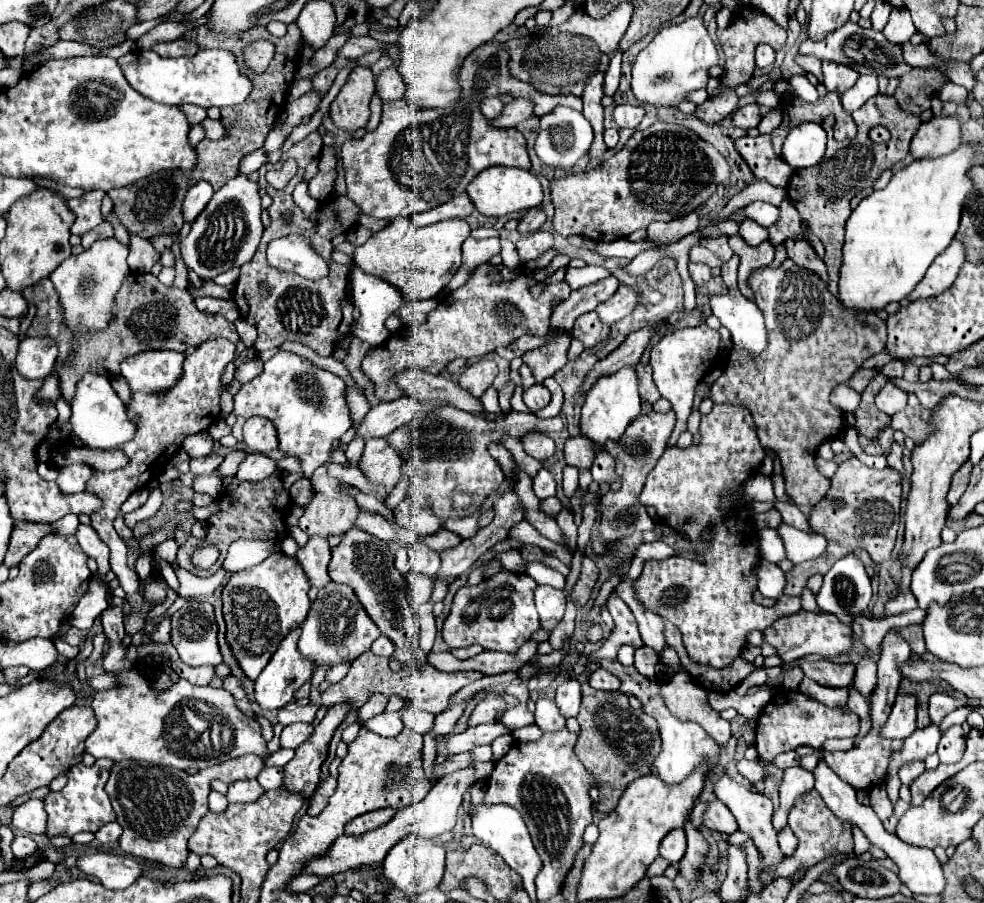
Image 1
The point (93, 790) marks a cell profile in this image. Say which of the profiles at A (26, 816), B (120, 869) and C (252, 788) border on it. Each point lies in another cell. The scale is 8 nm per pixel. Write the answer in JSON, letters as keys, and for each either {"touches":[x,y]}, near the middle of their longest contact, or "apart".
{"A":{"touches":[46,816]},"B":"apart","C":"apart"}

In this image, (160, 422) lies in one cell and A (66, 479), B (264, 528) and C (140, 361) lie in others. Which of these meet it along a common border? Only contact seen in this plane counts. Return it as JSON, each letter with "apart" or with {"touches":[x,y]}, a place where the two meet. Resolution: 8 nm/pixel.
{"A":{"touches":[88,479]},"B":"apart","C":{"touches":[170,388]}}

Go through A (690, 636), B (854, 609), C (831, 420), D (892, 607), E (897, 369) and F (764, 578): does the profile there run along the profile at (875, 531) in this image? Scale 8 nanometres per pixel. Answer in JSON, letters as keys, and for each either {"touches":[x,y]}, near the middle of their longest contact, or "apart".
{"A":{"touches":[791,595]},"B":{"touches":[835,562]},"C":{"touches":[824,496]},"D":"apart","E":"apart","F":{"touches":[786,583]}}

